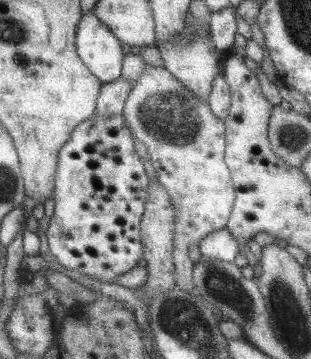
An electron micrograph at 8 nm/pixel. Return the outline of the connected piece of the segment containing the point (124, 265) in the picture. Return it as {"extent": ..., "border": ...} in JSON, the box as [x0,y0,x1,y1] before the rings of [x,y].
{"extent":[44,113,149,282],"border":[[[94,113],[74,126],[68,141],[58,151],[53,214],[44,235],[49,253],[56,258],[56,263],[100,282],[112,282],[118,275],[137,267],[143,253],[139,227],[149,178],[134,151],[134,141],[124,118],[122,113],[110,116]]]}

